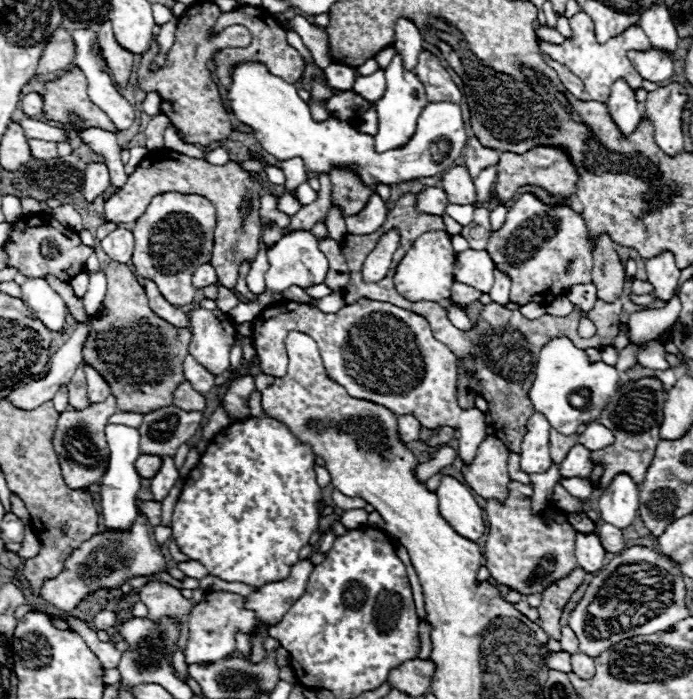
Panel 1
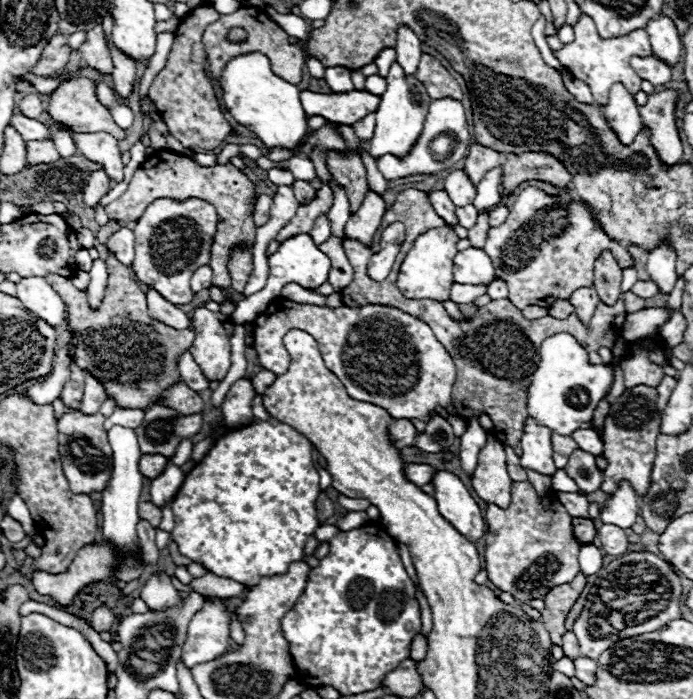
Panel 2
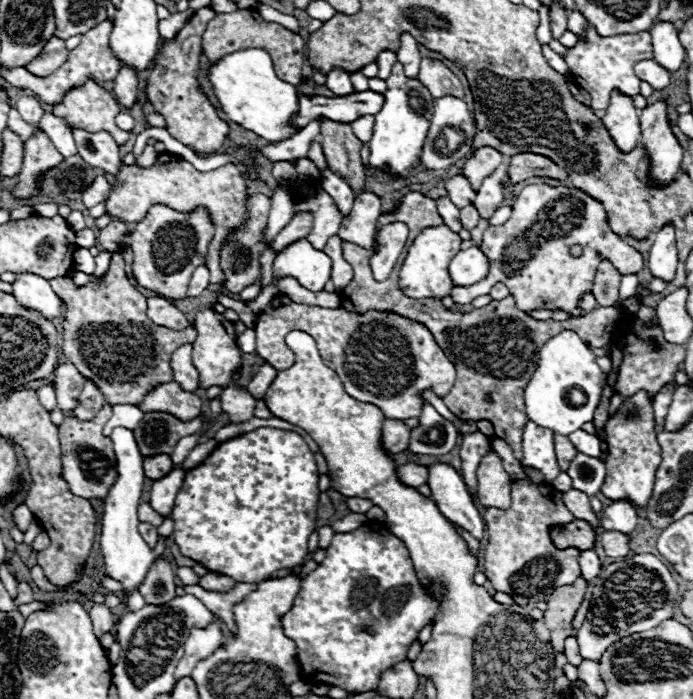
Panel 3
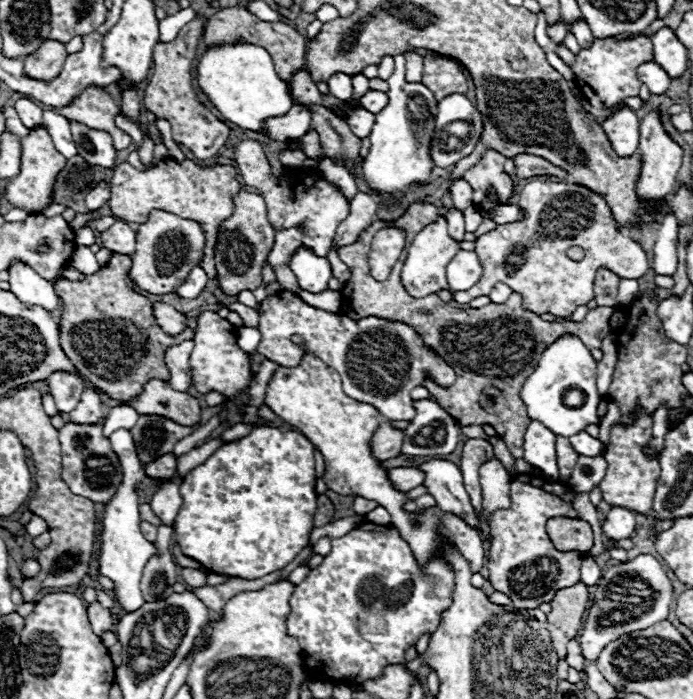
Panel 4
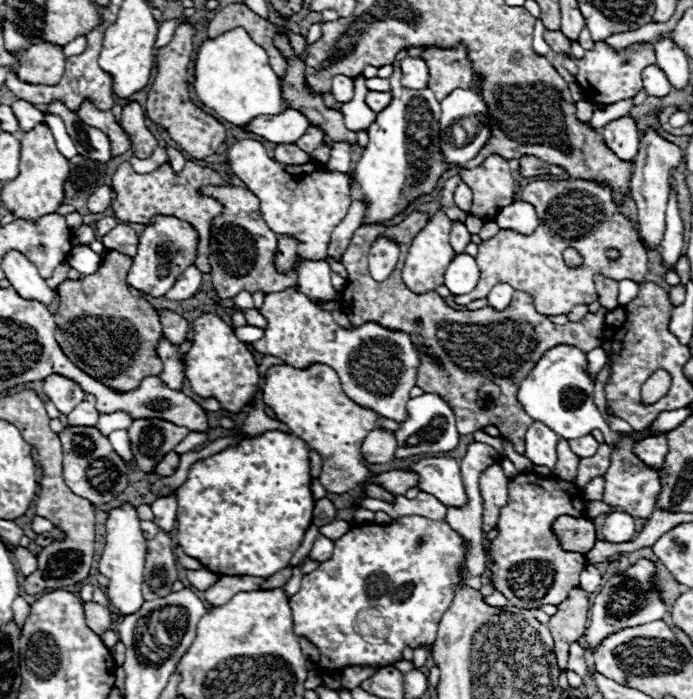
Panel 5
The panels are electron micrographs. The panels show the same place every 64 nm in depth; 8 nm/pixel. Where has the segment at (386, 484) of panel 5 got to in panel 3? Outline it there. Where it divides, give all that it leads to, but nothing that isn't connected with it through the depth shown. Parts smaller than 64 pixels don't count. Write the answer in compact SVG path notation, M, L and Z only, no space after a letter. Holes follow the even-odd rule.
M404 464L396 468L396 476L402 484L410 486L410 488L418 488L422 484L426 484L428 480L428 468L426 466L418 466L418 464Z

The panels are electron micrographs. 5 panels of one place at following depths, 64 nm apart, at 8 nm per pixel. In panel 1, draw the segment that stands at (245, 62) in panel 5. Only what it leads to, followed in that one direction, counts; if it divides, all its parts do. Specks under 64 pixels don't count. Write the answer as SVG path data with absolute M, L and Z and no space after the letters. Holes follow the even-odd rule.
M246 62L236 64L232 68L232 84L228 88L228 104L234 116L248 124L254 134L258 136L258 142L266 152L276 156L278 160L288 160L292 156L300 156L312 176L318 176L320 172L330 172L334 166L352 166L358 164L358 172L362 182L366 182L370 188L374 188L374 182L382 184L402 184L410 182L414 178L426 178L436 176L462 154L462 148L466 146L466 128L462 120L462 108L454 102L430 102L422 116L418 118L416 134L412 136L410 144L398 150L388 150L378 154L374 150L374 138L368 134L358 132L356 122L340 122L336 118L328 118L326 122L314 122L310 116L310 108L306 102L298 96L298 90L294 84L284 82L282 78L270 74L262 62ZM438 138L446 138L450 142L450 150L446 158L434 160L436 150L434 142Z

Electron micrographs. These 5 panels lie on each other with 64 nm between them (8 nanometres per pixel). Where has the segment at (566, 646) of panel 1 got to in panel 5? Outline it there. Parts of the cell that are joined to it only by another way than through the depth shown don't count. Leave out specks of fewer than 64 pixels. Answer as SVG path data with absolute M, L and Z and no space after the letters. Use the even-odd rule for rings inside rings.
M572 644L570 646L570 658L568 658L568 670L576 672L578 676L586 676L588 674L588 666L586 666L586 660L584 660L584 648L580 644Z

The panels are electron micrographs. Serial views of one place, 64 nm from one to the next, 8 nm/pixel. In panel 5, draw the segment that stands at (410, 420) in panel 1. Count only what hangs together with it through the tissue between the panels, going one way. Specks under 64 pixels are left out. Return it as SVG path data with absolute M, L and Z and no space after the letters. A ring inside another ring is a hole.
M376 428L370 432L362 444L362 456L368 464L386 464L394 458L396 440L392 432Z

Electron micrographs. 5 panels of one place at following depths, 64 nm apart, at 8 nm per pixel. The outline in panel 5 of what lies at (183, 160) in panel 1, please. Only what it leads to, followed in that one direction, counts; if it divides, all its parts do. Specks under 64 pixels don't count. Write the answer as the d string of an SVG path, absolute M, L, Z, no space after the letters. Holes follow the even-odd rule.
M124 162L118 166L114 178L112 178L112 188L114 188L114 200L112 200L112 212L118 220L122 222L134 222L134 224L148 224L154 216L176 216L178 220L184 220L194 226L198 232L198 252L194 266L202 272L210 272L208 264L208 240L210 240L210 220L222 212L222 204L212 200L212 198L202 198L198 194L200 186L220 186L220 184L232 184L230 176L222 172L214 172L210 168L196 166L194 162L186 162L184 170L180 174L174 174L170 164L162 164L160 168L148 172L148 174L138 174L130 166L130 162Z

